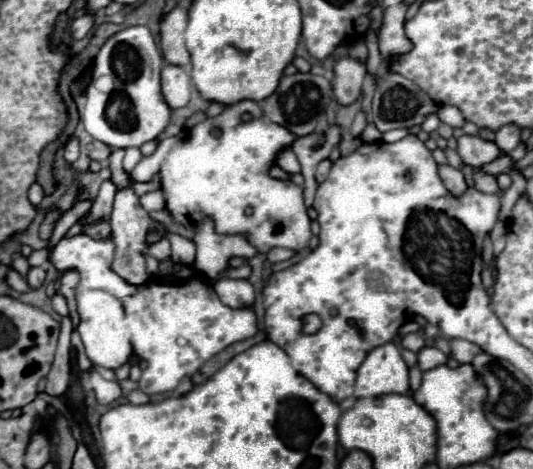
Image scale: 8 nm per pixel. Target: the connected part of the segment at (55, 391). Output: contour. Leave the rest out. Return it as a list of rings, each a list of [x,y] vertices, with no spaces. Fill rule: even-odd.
[[[64,317],[60,321],[62,329],[60,329],[60,339],[58,339],[58,349],[56,349],[56,357],[52,363],[52,369],[46,377],[46,393],[52,395],[60,395],[68,389],[70,383],[70,333],[72,333],[72,321],[68,317]]]

